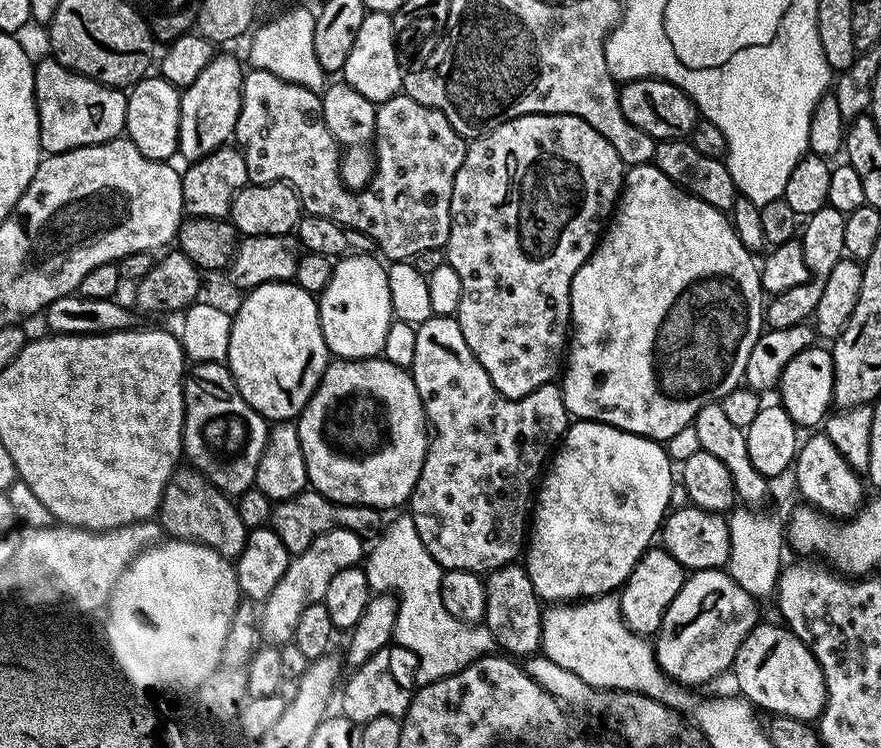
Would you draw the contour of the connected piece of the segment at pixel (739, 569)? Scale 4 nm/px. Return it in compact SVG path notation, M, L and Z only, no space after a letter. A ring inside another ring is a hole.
M750 506L735 507L729 515L729 528L731 530L731 554L728 556L728 563L726 565L730 576L751 596L756 599L763 599L763 596L768 597L775 591L776 583L780 579L780 573L784 566L782 556L784 548L786 552L786 530L783 519L781 520L770 512L760 512L759 510Z

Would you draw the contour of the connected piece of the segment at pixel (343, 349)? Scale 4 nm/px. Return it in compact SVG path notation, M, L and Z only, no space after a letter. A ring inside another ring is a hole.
M357 254L337 259L332 265L330 282L319 293L320 325L329 353L341 360L371 360L384 351L386 330L390 330L392 321L392 303L390 302L390 282L387 267L379 264L372 254Z

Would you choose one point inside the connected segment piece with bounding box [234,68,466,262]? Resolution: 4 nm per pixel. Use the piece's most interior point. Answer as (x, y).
(405, 209)

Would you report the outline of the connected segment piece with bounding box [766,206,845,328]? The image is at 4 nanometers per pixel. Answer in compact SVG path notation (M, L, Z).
M827 206L807 217L802 228L802 243L806 254L806 266L811 278L802 286L794 286L794 290L786 290L767 301L766 324L768 328L785 328L803 324L815 313L818 298L822 298L822 286L826 278L830 278L830 270L834 270L834 266L845 255L844 218L845 213Z

